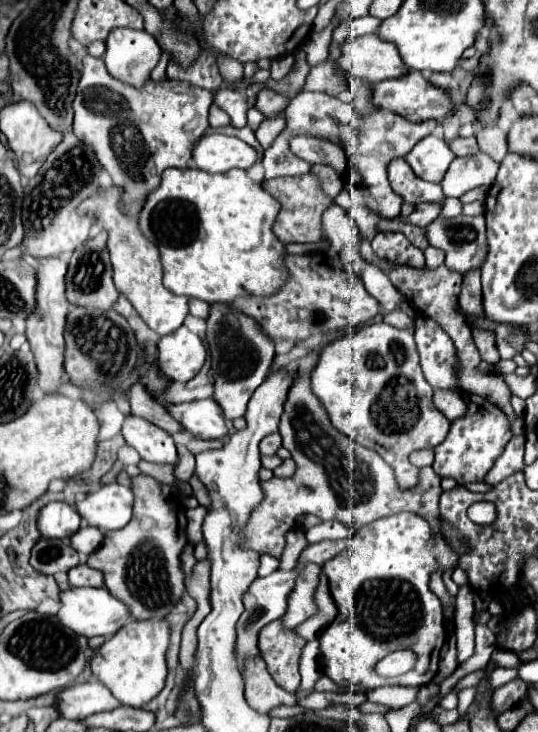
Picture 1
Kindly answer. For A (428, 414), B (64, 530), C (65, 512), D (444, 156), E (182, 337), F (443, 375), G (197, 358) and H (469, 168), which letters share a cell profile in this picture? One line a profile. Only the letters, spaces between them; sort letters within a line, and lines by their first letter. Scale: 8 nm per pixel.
A
B C
D
E G
F
H

